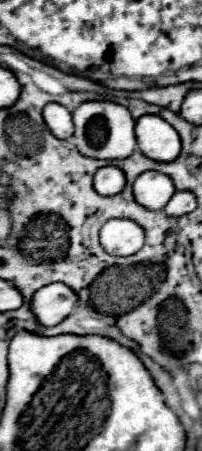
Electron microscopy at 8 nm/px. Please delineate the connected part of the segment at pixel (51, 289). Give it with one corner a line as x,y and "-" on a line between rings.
52,283
38,289
30,303
30,311
34,313
36,321
44,327
58,325
72,313
74,307
76,307
76,293
72,293
72,289
60,283

